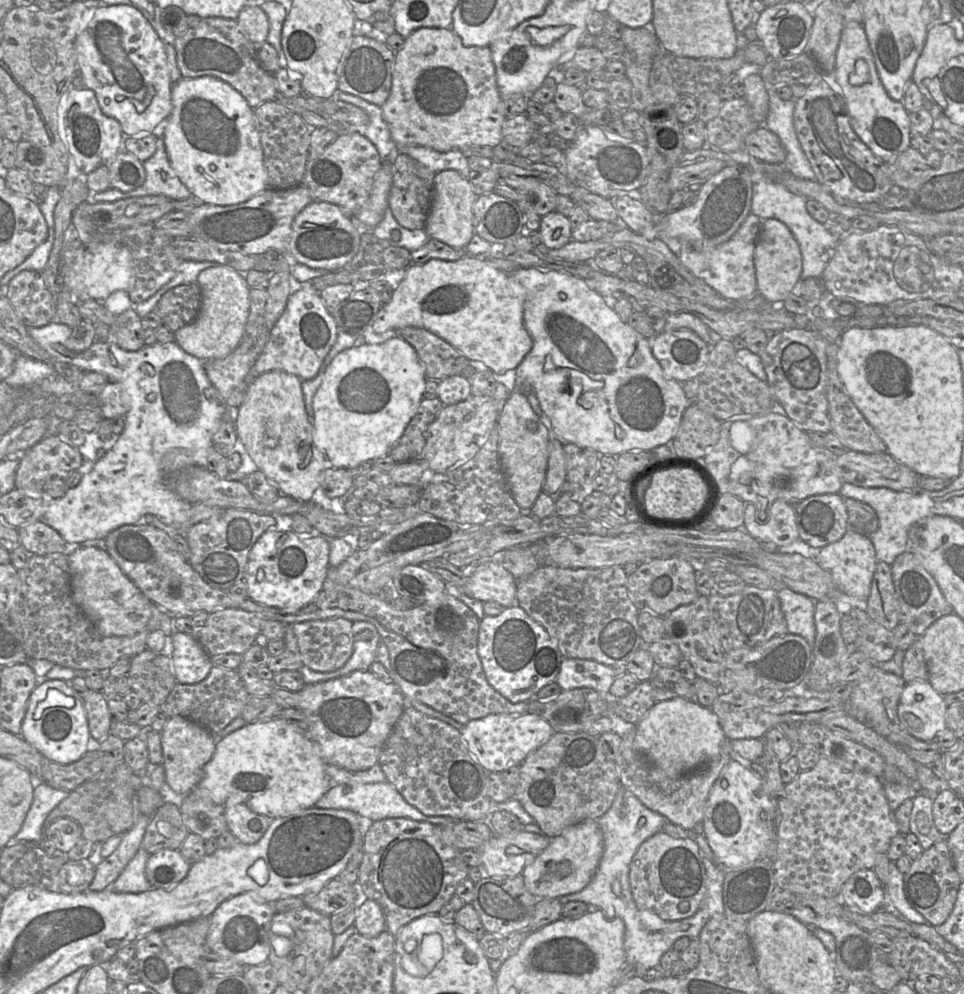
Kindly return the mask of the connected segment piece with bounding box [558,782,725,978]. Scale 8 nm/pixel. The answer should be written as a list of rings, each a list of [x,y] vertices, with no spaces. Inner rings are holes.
[[[621,782],[617,792],[617,795],[605,814],[597,819],[597,822],[603,832],[604,836],[604,851],[600,859],[596,872],[590,881],[590,883],[581,891],[567,894],[559,897],[559,901],[564,905],[571,901],[581,901],[589,906],[589,910],[600,909],[605,917],[608,919],[614,919],[619,917],[624,921],[624,950],[626,956],[626,963],[633,964],[636,967],[636,976],[642,977],[644,973],[654,968],[659,964],[662,955],[673,947],[673,944],[681,937],[688,937],[691,940],[697,939],[704,925],[711,918],[721,918],[724,915],[723,904],[723,884],[725,878],[725,870],[717,864],[716,856],[710,848],[706,837],[703,834],[703,822],[699,822],[692,830],[688,830],[688,838],[691,838],[696,842],[699,847],[700,853],[703,856],[702,863],[706,872],[706,895],[703,903],[696,911],[694,915],[689,918],[685,918],[679,921],[665,921],[661,919],[657,914],[650,910],[639,909],[632,897],[629,886],[629,871],[630,864],[633,856],[635,855],[639,846],[647,840],[649,837],[661,831],[665,823],[669,822],[663,815],[647,808],[633,793],[624,790]],[[622,805],[625,805],[628,809],[628,814],[625,817],[620,816],[620,809]]]

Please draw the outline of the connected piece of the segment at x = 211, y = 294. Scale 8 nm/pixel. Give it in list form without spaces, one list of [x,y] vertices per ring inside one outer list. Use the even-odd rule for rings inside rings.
[[[219,264],[201,271],[196,283],[202,295],[200,312],[193,322],[173,332],[175,341],[201,361],[224,358],[234,351],[243,337],[250,311],[250,287],[244,274]]]

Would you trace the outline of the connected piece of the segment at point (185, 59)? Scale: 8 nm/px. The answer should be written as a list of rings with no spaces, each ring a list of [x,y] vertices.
[[[202,18],[197,26],[188,28],[175,38],[174,47],[177,65],[183,77],[219,78],[241,93],[253,109],[264,102],[275,100],[278,94],[274,73],[264,69],[257,54],[257,45],[247,38],[234,19]]]

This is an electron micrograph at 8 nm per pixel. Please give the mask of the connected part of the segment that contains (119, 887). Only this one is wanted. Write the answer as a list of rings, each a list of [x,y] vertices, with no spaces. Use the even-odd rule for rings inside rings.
[[[140,847],[123,872],[106,890],[123,893],[140,893],[152,889],[152,885],[145,873],[149,856],[150,854]]]

